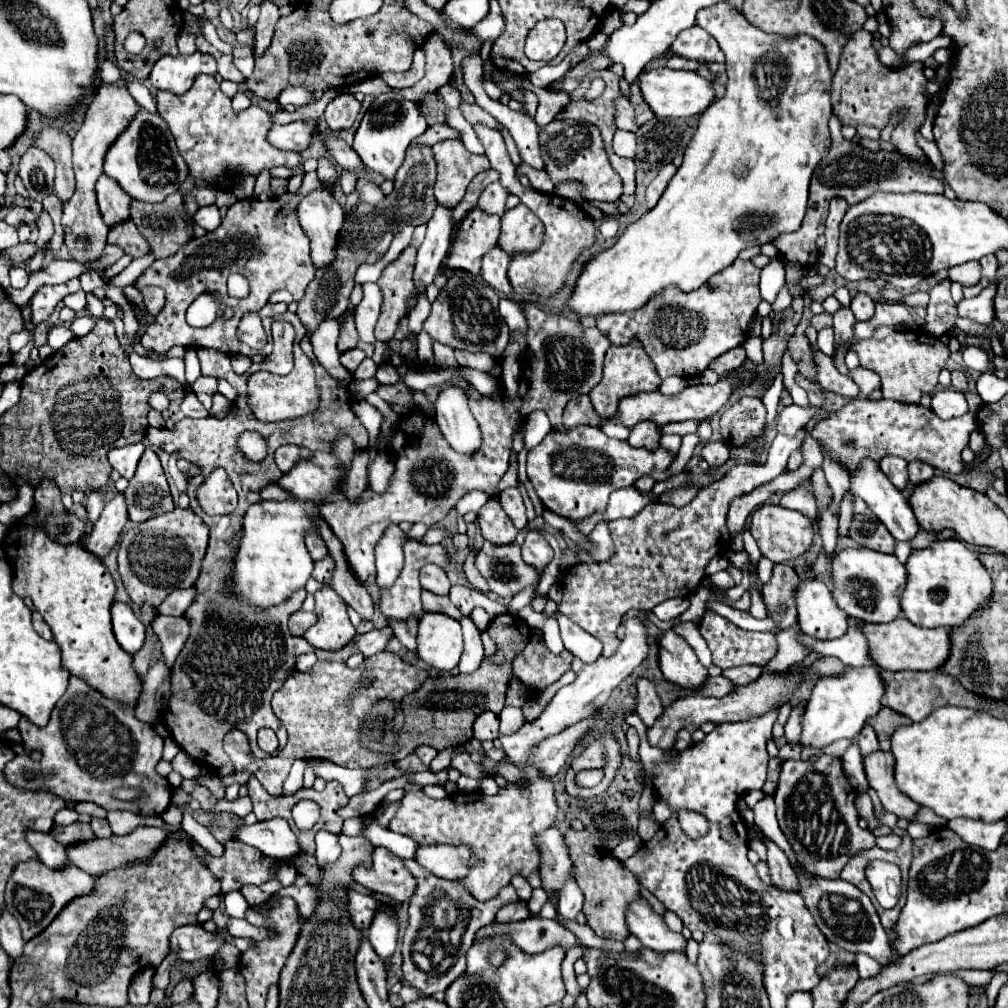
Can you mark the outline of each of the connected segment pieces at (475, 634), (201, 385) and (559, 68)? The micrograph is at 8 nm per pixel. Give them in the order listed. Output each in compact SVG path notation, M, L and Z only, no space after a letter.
M464 617L460 621L460 625L464 629L464 653L458 663L458 673L466 675L480 667L480 663L484 659L484 647L480 641L480 631L476 629L476 625L472 623L470 617Z
M198 377L196 379L196 383L192 385L192 391L196 393L196 397L198 397L198 401L206 407L206 409L210 409L212 407L212 395L214 393L218 393L218 379L216 377Z
M574 49L565 59L556 66L545 65L536 72L529 75L529 80L533 85L540 88L547 88L553 82L559 80L570 69L570 61Z

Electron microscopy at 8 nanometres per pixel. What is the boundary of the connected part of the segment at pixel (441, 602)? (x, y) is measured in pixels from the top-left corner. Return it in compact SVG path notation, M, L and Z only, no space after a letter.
M422 591L422 607L424 611L430 611L430 613L444 613L456 621L462 619L462 613L460 609L448 599L448 597L440 597L440 595L432 595L428 591Z

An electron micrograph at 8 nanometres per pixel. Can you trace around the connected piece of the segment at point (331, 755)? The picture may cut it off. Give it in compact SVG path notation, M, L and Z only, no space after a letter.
M388 651L366 657L364 663L356 669L350 669L346 663L330 663L330 661L316 661L312 669L308 669L306 673L294 669L272 697L276 717L288 731L288 745L274 757L251 760L248 737L239 729L232 729L223 740L224 750L236 767L236 775L230 777L230 783L232 781L246 783L250 777L256 777L270 795L280 795L282 783L288 777L288 771L296 759L322 759L342 767L358 767L358 769L388 763L386 755L372 753L360 745L360 737L364 733L364 729L360 729L362 719L366 713L372 711L376 701L390 699L396 703L394 735L398 737L404 723L400 699L420 689L426 677L428 677L426 671L404 663L398 655Z

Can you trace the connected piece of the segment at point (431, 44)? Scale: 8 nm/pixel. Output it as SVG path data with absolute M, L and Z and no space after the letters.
M432 33L422 49L426 51L426 77L414 87L398 91L404 99L410 99L412 103L420 103L426 93L436 93L442 85L450 83L450 77L454 73L450 47L440 33Z

